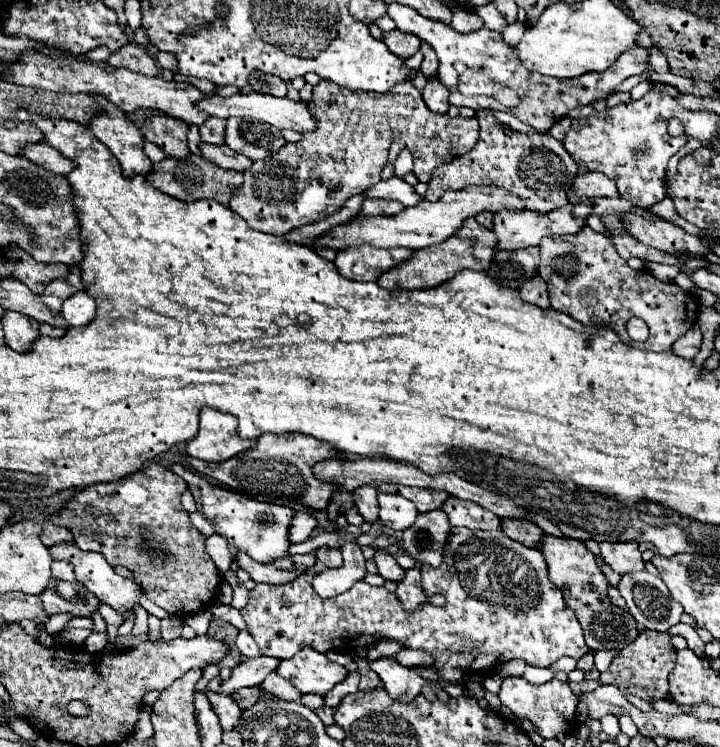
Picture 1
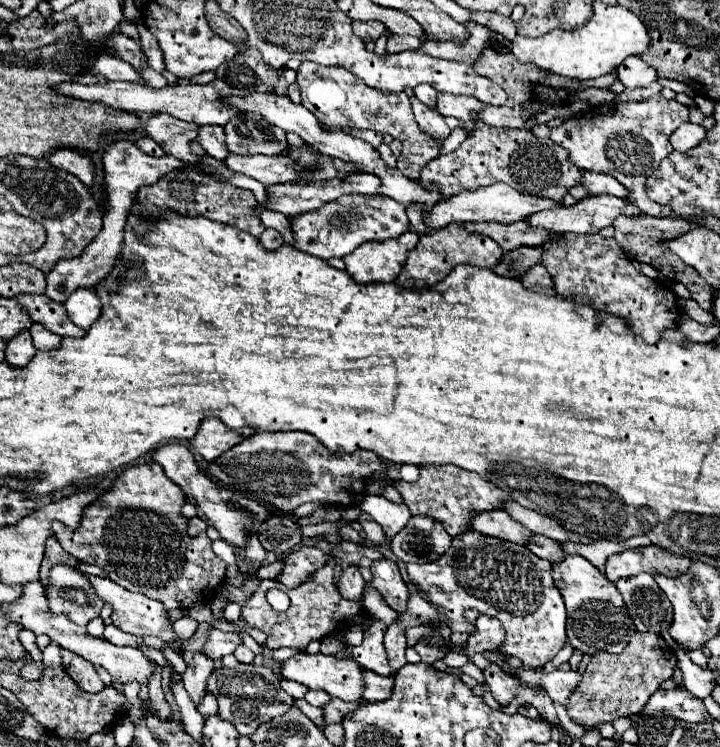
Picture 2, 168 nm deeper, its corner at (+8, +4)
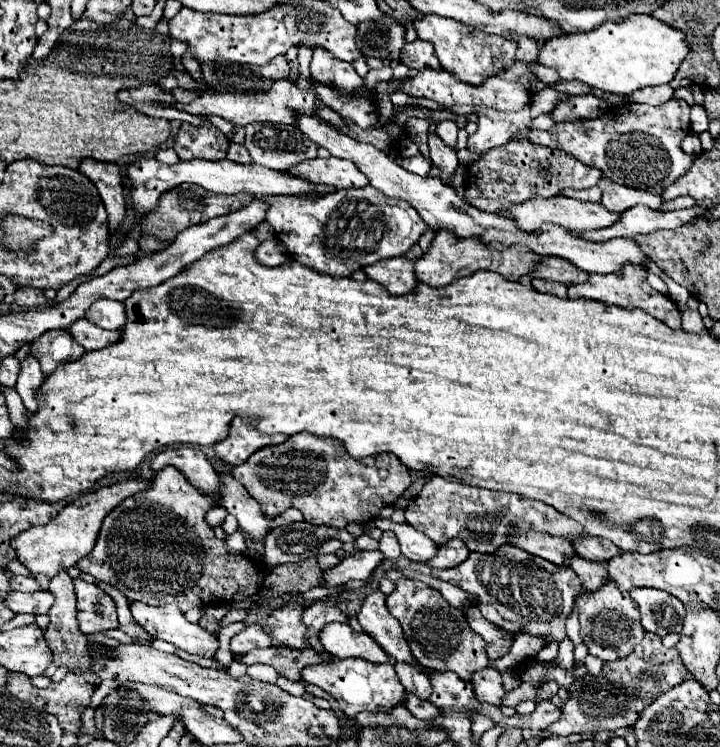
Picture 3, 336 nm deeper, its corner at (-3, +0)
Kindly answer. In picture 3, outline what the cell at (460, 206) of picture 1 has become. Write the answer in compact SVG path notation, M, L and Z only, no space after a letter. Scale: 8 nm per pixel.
M534 197L534 199L528 199L524 203L514 203L510 205L508 213L512 215L514 223L518 229L524 229L528 233L540 229L542 223L556 223L564 229L570 229L570 231L586 231L586 229L602 229L602 227L608 227L616 221L616 213L610 213L606 211L600 203L584 203L584 201L578 201L578 199L570 199L570 197L550 197L550 199L542 199L542 197Z

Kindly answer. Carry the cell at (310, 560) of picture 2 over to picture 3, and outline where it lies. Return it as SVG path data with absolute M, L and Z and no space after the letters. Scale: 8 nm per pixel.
M358 551L350 557L344 557L336 567L322 571L318 587L338 587L344 585L348 579L366 581L382 559L384 555L380 551Z

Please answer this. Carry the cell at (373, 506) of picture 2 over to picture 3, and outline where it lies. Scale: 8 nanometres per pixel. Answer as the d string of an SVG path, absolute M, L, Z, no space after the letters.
M377 517L374 520L377 528L384 531L394 531L402 549L402 555L406 555L412 561L428 561L436 555L436 543L418 529L414 529L410 523L394 523L391 519Z

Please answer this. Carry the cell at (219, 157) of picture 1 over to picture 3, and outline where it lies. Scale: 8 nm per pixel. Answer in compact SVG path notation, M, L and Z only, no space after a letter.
M310 159L302 161L284 173L290 173L294 177L304 177L304 181L314 185L332 185L334 189L348 189L348 187L364 187L368 185L366 177L352 165L352 161L346 159Z

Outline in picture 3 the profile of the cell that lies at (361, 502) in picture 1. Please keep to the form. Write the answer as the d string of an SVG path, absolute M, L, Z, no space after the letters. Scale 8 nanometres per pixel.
M384 531L382 539L380 539L380 547L378 551L388 557L388 559L398 559L402 553L400 553L400 545L396 541L396 535L392 531Z

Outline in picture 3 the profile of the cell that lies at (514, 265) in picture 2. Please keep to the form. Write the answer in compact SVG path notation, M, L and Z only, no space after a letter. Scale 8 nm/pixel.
M542 257L542 261L534 267L530 277L542 277L570 285L570 283L584 283L588 279L588 273L584 273L582 269L560 257Z

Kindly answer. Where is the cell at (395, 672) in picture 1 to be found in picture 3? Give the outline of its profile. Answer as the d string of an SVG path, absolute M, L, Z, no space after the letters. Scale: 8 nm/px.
M328 623L320 637L326 653L334 657L360 657L370 663L388 663L390 655L372 639L356 633L348 623Z

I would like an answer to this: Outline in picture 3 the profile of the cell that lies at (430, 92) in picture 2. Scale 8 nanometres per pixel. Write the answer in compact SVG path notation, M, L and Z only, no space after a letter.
M440 121L438 127L436 127L436 133L440 135L440 139L442 139L448 147L454 147L454 145L456 145L458 125L456 125L456 121Z

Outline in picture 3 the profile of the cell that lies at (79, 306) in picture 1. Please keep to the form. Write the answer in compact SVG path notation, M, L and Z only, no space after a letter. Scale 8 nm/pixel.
M100 299L88 309L86 319L100 329L120 329L120 325L124 325L124 303Z

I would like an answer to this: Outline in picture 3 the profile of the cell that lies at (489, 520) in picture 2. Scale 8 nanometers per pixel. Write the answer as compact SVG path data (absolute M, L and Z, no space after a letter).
M528 531L528 533L516 533L508 537L508 541L514 547L520 547L536 557L542 557L546 561L552 561L556 565L564 565L564 557L572 557L574 549L568 539L548 535L548 533L538 533L538 531Z

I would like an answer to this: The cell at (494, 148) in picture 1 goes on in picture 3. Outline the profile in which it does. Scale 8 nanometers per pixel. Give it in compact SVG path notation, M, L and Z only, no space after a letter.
M512 139L468 165L464 197L470 205L482 211L498 213L500 205L526 201L528 197L554 197L564 189L594 187L600 177L602 173L598 169L584 165L582 161L570 157L568 153L562 153L560 149L540 147L530 139Z

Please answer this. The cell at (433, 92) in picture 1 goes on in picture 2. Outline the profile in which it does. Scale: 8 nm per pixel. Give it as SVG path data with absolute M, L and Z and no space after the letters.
M411 97L411 105L413 105L413 111L415 111L415 121L417 121L417 125L421 127L423 133L433 137L435 141L443 141L451 133L451 129L447 127L447 123L439 115L439 111L429 109L417 97Z

